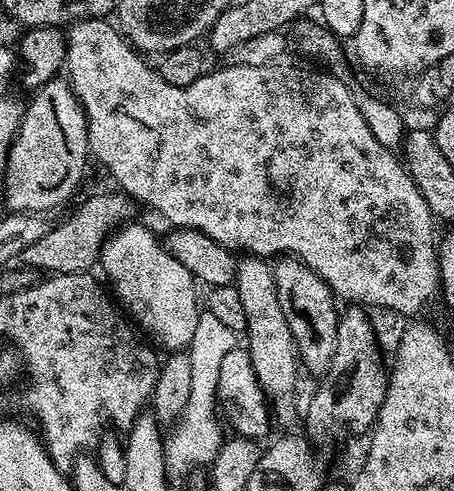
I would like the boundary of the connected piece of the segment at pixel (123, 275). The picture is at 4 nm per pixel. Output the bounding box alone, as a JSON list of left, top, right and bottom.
[99,223,200,351]

